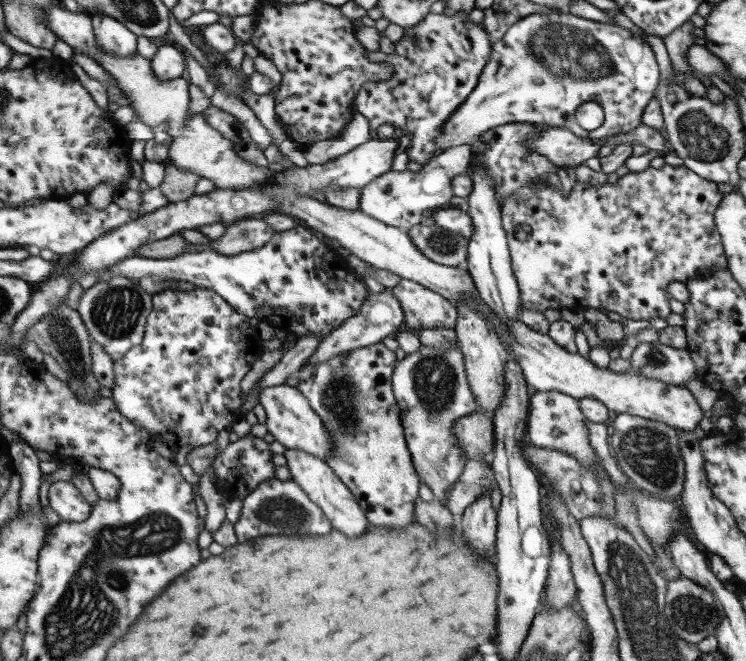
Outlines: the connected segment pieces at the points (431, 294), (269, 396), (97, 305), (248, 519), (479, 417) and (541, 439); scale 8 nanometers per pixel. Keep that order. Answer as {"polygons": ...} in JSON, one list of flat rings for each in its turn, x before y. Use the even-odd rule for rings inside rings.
{"polygons":[[[401,279,392,291,404,309,404,322,408,327,452,330,456,327,458,310,444,296,408,279]],[[286,385,264,387,259,392,259,404,262,404,266,412,267,432,275,436,280,444,286,449,302,450,320,460,331,456,331,450,334,448,320,416,312,410,307,398,296,387]],[[120,276,84,289,77,308,91,339,100,343,114,361,120,360,132,347,139,346,151,310,152,295,134,281]],[[272,478,260,482,244,499,238,521,233,524,238,543,274,534,328,534,332,524,321,508,292,480]],[[480,410,461,417,454,422,454,435,458,437,460,447,466,450,468,460,492,463,496,445,492,417,488,418]],[[538,391,531,395,526,422,527,439,542,449,551,449,573,457,586,471,596,467,600,460,590,445,590,431,586,425,586,415,580,409,578,399,553,391]]]}

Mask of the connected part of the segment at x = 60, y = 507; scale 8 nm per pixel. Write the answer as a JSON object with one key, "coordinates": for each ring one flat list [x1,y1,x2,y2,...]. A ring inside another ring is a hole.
{"coordinates":[[54,482,48,494,49,506,57,513,61,521,83,522,89,518,93,506,71,484,71,482]]}

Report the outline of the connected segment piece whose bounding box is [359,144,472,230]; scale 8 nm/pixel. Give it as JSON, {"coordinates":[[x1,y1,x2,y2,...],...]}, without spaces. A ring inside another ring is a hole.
{"coordinates":[[460,144,444,149,442,154,430,158,420,171,388,171,361,188,360,212,384,222,388,226,408,230,424,219,424,210,434,211,446,207,452,199,452,181,458,174,470,170,471,144]]}

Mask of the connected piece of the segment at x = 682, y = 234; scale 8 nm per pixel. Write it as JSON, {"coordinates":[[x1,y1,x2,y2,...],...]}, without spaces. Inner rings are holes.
{"coordinates":[[667,163,662,168,648,167,639,173,629,172,618,178,617,182,610,183,606,181,604,186,592,186,592,184,577,181,571,189,569,196,562,196,562,190,553,188,548,180,538,184,538,192,532,194,526,200,516,200,516,198,504,198,501,206,501,220,504,230,507,234,507,243,509,254,511,255,512,269,520,287,520,310,526,309,531,311,552,310,561,311,564,308,569,308,575,312,584,311,586,308,606,309,610,312,617,312,626,318,632,320,650,320,654,317,662,317,666,319,670,316,668,294,668,285,672,281,686,282,690,277,702,275,706,271,712,271,712,267,720,267,724,269,727,266,727,258,725,256,721,236,718,232,715,223,715,212,718,208,723,194,718,191,718,183,706,180,692,172,684,165,672,166],[520,224,528,224,532,228,531,237,527,240,518,240,515,236,515,226]]}

